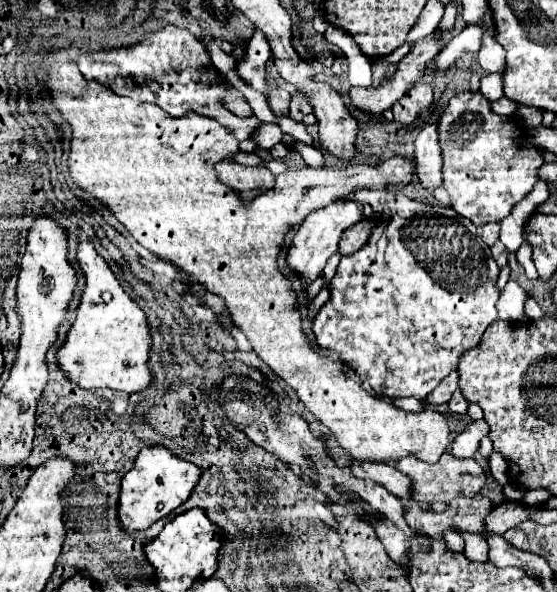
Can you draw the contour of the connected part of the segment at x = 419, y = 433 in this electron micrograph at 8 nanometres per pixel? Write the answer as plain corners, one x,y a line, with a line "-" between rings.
64,61
62,65
52,65
44,77
46,95
56,103
56,111
62,113
64,121
72,127
68,171
74,185
86,191
102,207
106,207
128,233
148,251
164,261
174,263
182,271
194,275
208,291
224,297
234,323
250,341
256,355
274,371
276,377
284,379
310,413
326,425
336,441
354,457
364,461
398,461
406,455
414,455
426,463
436,463
444,451
450,447
450,429
446,417
432,409
420,413
406,413
386,403
380,397
368,395
362,385
346,375
342,365
332,359
318,357
308,345
302,333
302,319
292,291
290,281
278,271
280,245
288,229
302,223
312,211
326,207
328,203
348,197
360,189
394,189
410,183
416,169
414,161
404,157
390,157
376,167
372,165
348,165
346,169
288,169
276,177
276,185
254,197
250,203
222,185
216,179
214,163
232,157
238,151
232,131
214,119
198,113
186,113
182,117
172,117
152,103
138,103
130,97
114,95
112,89
96,81
86,81
78,71
76,61

